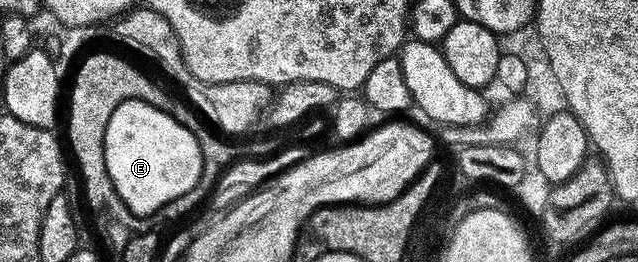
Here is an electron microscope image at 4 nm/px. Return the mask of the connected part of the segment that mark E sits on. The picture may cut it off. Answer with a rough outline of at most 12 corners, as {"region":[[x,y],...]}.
{"region":[[131,98],[107,122],[113,188],[157,218],[199,187],[203,157],[176,118]]}

